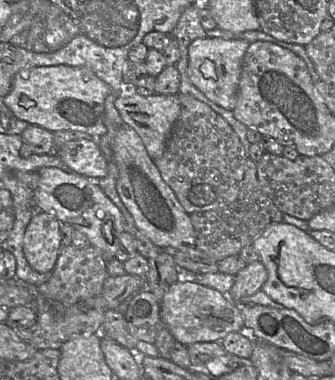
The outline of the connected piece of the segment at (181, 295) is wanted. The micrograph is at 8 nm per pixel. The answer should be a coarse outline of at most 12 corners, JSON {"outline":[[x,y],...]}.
{"outline":[[177,281],[160,319],[188,346],[242,331],[229,296]]}

